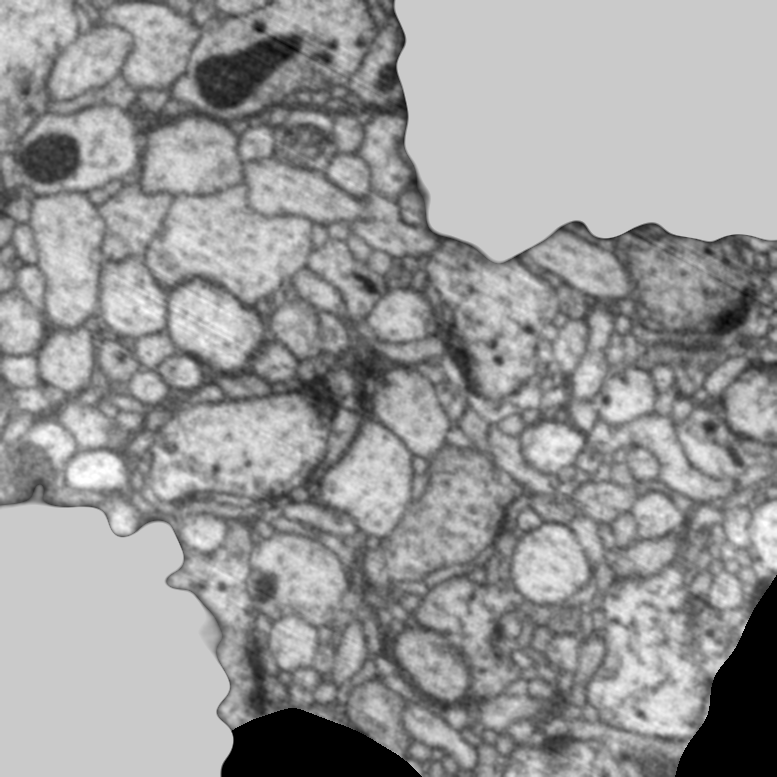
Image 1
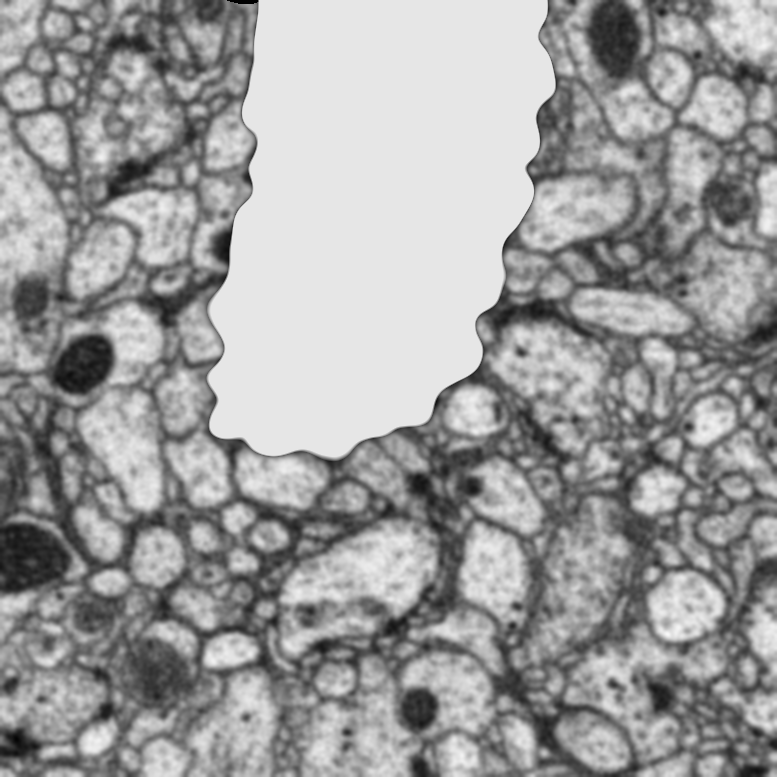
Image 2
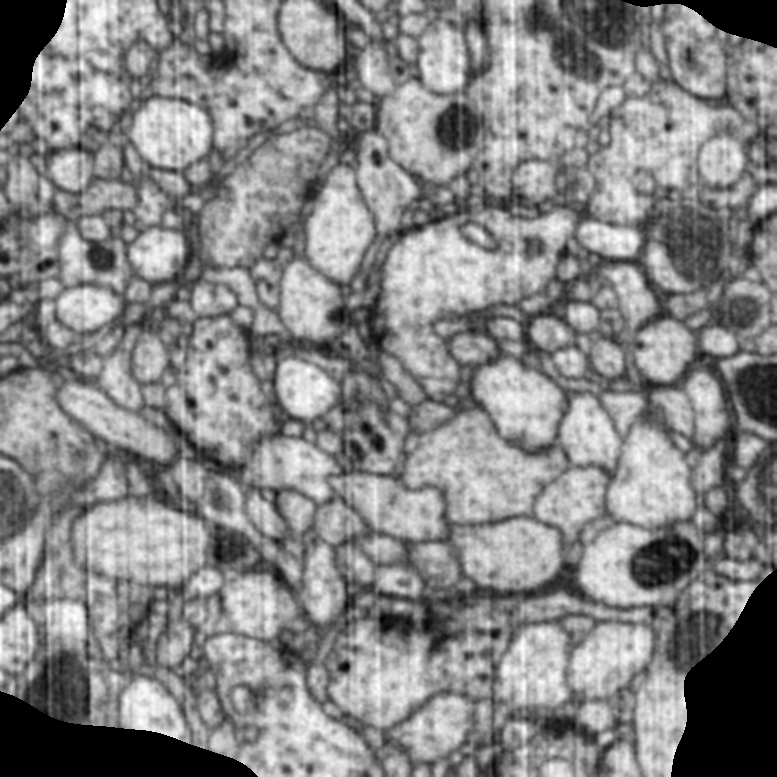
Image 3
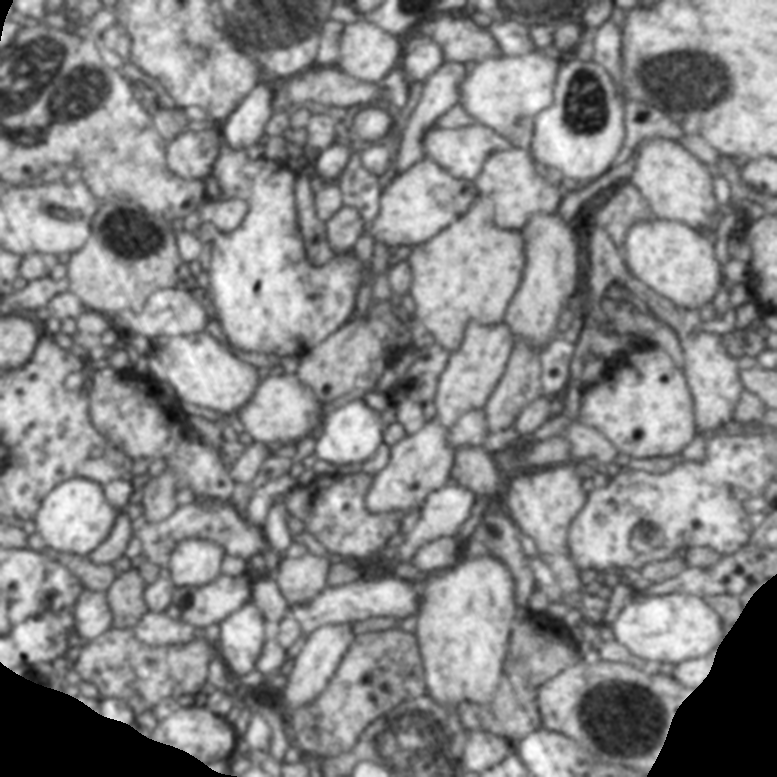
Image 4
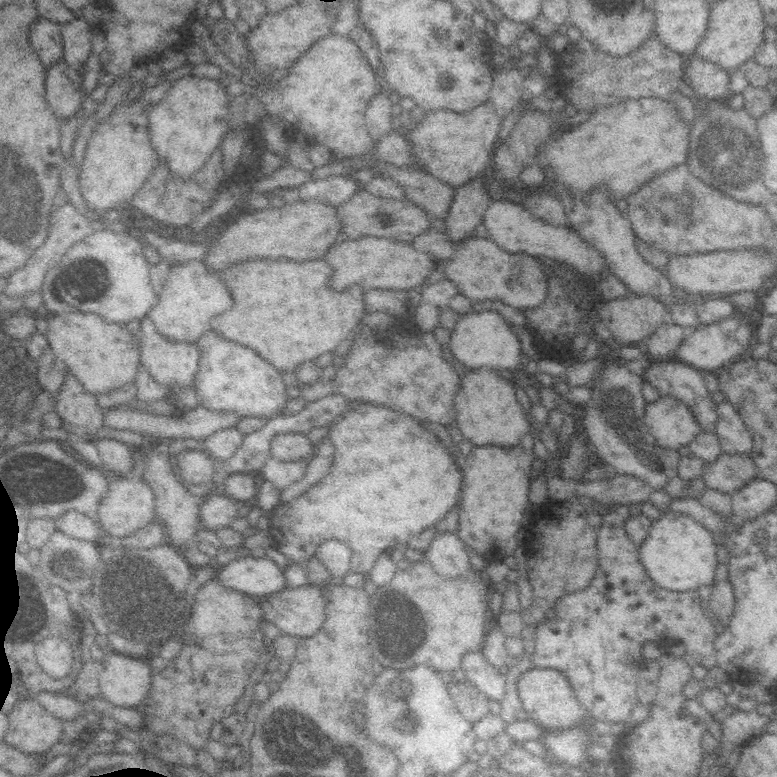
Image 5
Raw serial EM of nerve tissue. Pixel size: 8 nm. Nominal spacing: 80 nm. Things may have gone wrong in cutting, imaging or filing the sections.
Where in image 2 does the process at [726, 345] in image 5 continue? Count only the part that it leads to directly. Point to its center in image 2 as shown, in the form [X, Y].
[713, 417]

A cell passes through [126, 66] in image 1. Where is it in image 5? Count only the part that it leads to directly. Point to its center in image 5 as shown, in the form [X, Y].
[186, 128]

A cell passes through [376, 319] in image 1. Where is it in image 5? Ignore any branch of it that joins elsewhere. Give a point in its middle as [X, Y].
[482, 339]

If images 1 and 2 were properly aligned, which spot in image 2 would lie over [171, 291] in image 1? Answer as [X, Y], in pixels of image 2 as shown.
[239, 462]

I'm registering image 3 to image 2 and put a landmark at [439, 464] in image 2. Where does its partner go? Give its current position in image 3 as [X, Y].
[362, 346]

